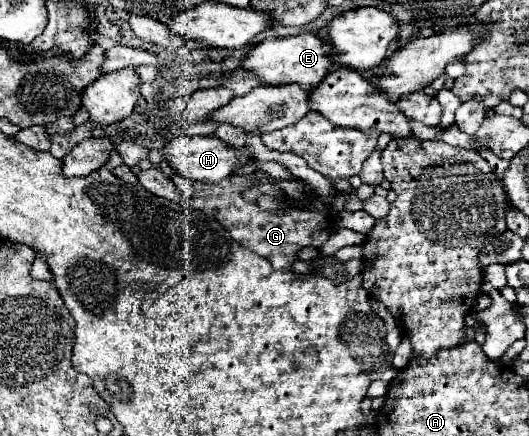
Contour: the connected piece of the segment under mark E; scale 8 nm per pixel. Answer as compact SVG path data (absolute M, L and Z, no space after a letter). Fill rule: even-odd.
M311 32L299 34L299 36L287 36L287 38L267 38L247 52L245 60L241 62L241 68L257 72L259 82L269 86L285 86L285 84L317 86L329 72L329 66L331 66L329 52L331 52L331 46Z

